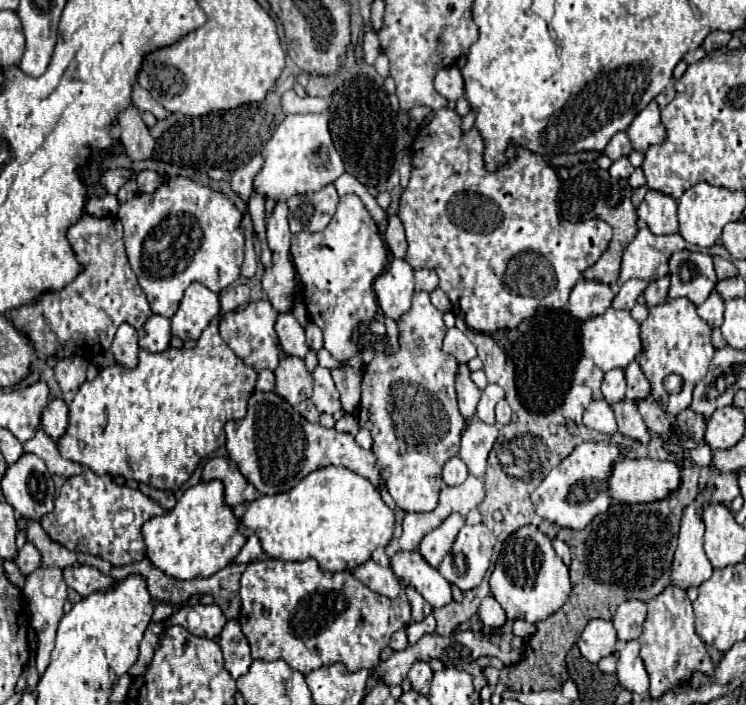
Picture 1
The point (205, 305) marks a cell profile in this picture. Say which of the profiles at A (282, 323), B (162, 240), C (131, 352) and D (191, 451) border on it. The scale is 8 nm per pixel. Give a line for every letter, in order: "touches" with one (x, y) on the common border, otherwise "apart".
A: apart
B: touches (185, 290)
C: apart
D: touches (205, 328)

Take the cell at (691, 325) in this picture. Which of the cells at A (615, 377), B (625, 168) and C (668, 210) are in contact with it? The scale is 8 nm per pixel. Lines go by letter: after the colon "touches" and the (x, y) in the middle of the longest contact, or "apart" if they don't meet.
A: apart
B: apart
C: apart

